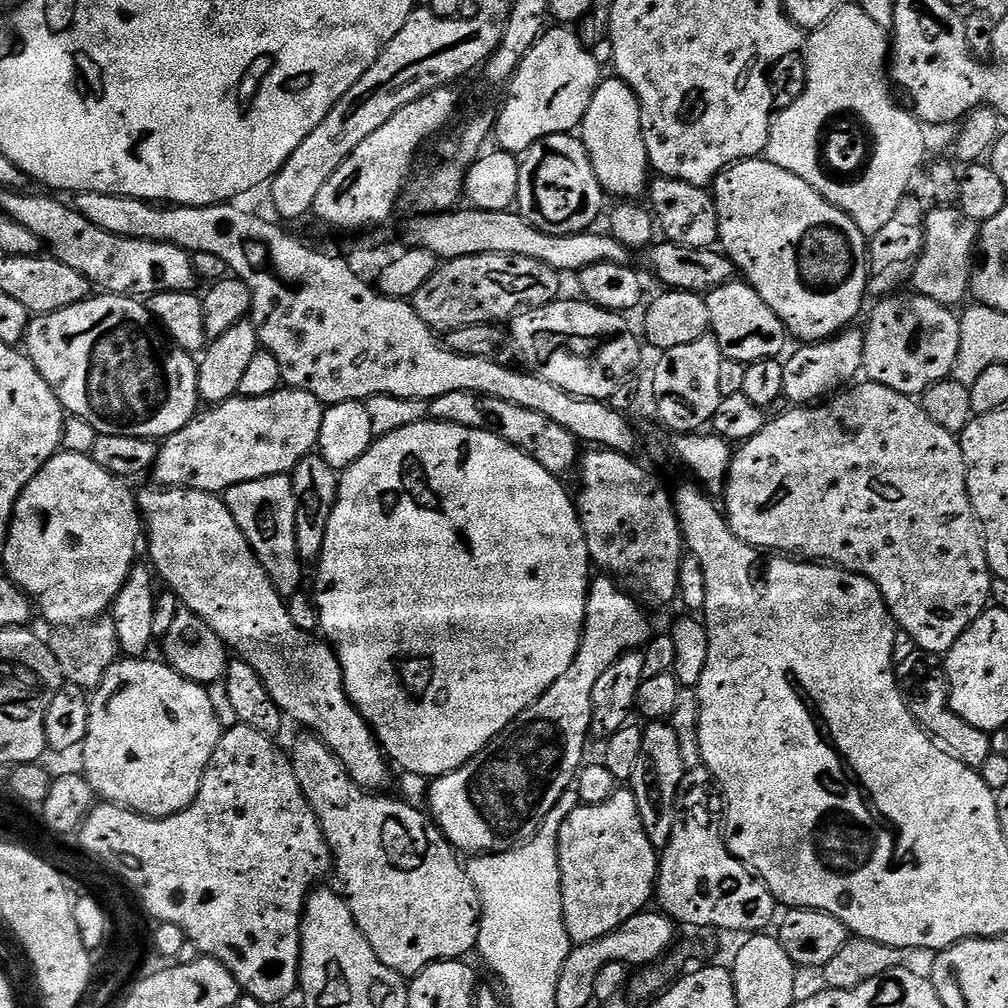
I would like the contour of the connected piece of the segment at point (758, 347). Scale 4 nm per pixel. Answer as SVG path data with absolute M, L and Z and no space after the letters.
M733 278L712 289L706 299L710 310L710 332L715 336L724 359L747 366L759 360L774 360L785 355L784 347L790 341L789 330L751 284Z

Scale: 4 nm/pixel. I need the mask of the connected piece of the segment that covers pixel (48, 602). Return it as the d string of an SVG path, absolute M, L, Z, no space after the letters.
M61 450L55 456L49 458L46 466L42 466L42 470L38 470L38 474L34 474L34 478L24 487L18 502L14 506L12 524L8 527L8 541L2 550L5 568L3 568L3 571L9 580L13 580L25 592L28 599L32 601L35 611L39 615L41 612L50 623L56 624L52 626L57 629L74 628L101 619L111 609L112 603L118 598L118 590L122 590L130 570L137 563L136 543L139 540L141 543L142 540L142 513L134 492L131 492L124 484L127 483L121 477L110 474L110 470L102 470L102 466L98 466L98 462L94 462L91 455L83 456L82 454Z

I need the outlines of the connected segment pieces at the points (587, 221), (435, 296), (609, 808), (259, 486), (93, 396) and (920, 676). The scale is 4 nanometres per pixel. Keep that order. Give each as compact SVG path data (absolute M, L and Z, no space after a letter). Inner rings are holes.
M563 132L547 136L538 141L529 152L523 153L520 160L520 181L518 182L516 204L520 215L526 217L538 230L553 232L559 236L589 231L595 225L592 223L600 215L602 215L601 217L605 215L604 200L606 201L606 193L594 174L590 154L579 135Z
M478 254L463 256L453 260L445 260L437 267L426 283L410 298L412 309L437 333L447 334L462 326L475 324L491 324L493 322L508 322L512 317L530 308L541 308L553 304L561 295L561 273L555 272L542 262L534 262L534 258L521 256L503 256L502 254Z
M617 787L606 802L581 803L562 822L558 854L562 914L573 945L594 942L649 907L656 890L658 849L646 838L631 787Z
M291 475L267 476L254 482L242 482L238 486L230 486L222 494L224 505L234 514L234 522L245 534L254 535L254 547L257 553L272 552L270 575L273 584L300 584L304 580L304 568L298 554L296 541L296 495Z
M92 294L74 306L37 315L28 324L27 344L28 359L38 374L46 378L65 413L86 418L86 422L90 422L90 426L94 426L101 436L122 434L130 438L150 438L163 442L185 428L201 407L197 357L176 347L157 327L152 313L139 299Z
M912 650L904 661L895 665L896 680L900 683L900 693L912 711L912 717L921 728L940 745L944 751L949 752L958 762L971 768L980 769L982 762L990 758L994 750L993 737L987 732L970 726L954 710L948 701L948 673L944 670L944 660L935 652L921 652Z

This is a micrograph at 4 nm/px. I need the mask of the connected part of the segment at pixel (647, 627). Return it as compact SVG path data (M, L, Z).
M604 574L597 577L597 580L595 577L588 585L584 633L580 639L578 654L574 654L574 662L566 669L566 674L562 674L562 678L558 678L554 686L543 692L510 728L498 733L496 739L491 740L474 759L458 770L448 772L445 776L437 776L431 781L432 789L428 792L429 806L427 805L431 819L449 844L461 853L509 852L536 835L546 814L554 810L554 802L558 802L558 798L562 798L562 794L573 787L576 774L585 763L584 747L590 741L592 695L598 678L602 678L602 673L609 666L614 666L614 662L618 662L618 658L622 658L627 652L643 649L653 635L654 629L643 606L639 604L641 601L631 591L623 592L616 585L619 583L615 579Z

